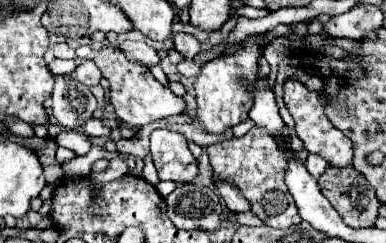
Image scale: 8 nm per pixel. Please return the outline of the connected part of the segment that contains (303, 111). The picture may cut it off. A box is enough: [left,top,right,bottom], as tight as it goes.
[284,78,352,166]

